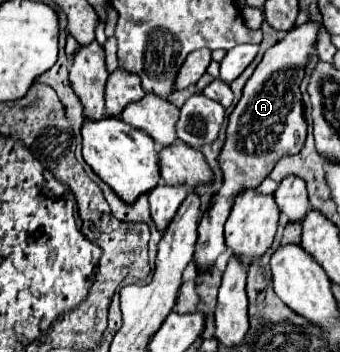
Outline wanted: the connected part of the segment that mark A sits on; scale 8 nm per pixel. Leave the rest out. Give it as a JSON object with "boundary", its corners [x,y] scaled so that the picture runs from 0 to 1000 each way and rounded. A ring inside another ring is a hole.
{"boundary":[[[918,57],[847,85],[818,125],[782,142],[771,176],[753,188],[747,210],[724,233],[712,278],[676,324],[665,403],[647,432],[647,477],[659,489],[659,523],[582,636],[571,739],[588,761],[624,756],[635,733],[653,716],[665,716],[659,631],[671,625],[671,597],[682,597],[682,574],[694,551],[765,528],[824,449],[876,438],[888,426],[900,403],[906,352],[894,341],[882,233],[894,222],[894,199],[924,148],[929,119],[935,119],[935,68]],[[753,398],[765,398],[765,438]]]}

